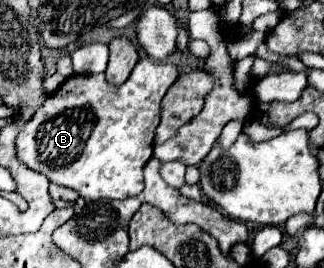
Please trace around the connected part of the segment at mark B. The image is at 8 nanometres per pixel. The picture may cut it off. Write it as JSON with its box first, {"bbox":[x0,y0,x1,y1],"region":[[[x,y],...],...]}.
{"bbox":[16,59,179,201],"region":[[[140,59],[120,87],[106,83],[104,73],[68,77],[18,135],[16,151],[20,159],[24,159],[24,163],[34,171],[44,173],[52,183],[74,189],[84,201],[128,199],[138,195],[144,189],[142,169],[152,157],[154,129],[160,123],[160,99],[179,75],[177,66],[162,61],[159,63]]]}

